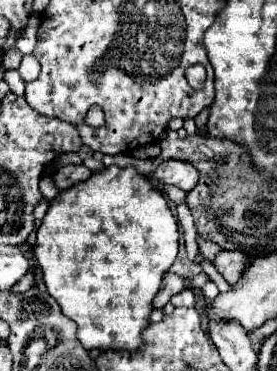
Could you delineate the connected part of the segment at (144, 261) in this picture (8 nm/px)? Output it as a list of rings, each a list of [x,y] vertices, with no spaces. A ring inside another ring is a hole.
[[[108,166],[102,172],[94,172],[88,180],[60,192],[52,202],[50,208],[42,220],[42,226],[38,228],[38,240],[36,240],[36,260],[42,268],[42,276],[46,282],[46,288],[50,292],[50,296],[58,302],[58,306],[62,308],[62,314],[66,314],[70,320],[74,320],[78,324],[78,332],[76,338],[82,342],[82,346],[86,350],[128,350],[128,352],[136,352],[144,348],[144,330],[150,326],[150,314],[154,310],[152,306],[152,298],[156,298],[156,292],[162,286],[162,276],[164,272],[174,264],[176,254],[178,254],[178,224],[174,214],[170,212],[170,206],[164,198],[162,192],[156,190],[154,182],[148,176],[138,174],[134,168],[118,168],[118,166]]]

